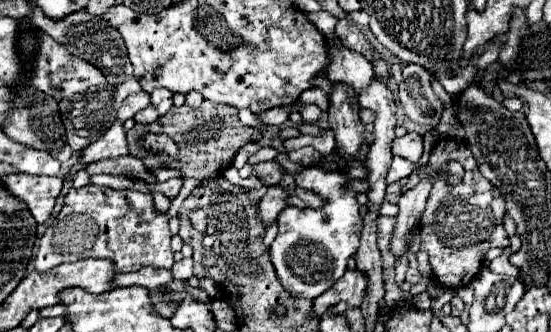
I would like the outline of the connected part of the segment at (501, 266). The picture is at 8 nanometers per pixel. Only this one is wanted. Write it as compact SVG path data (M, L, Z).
M504 250L498 258L494 258L494 260L490 262L490 266L488 266L488 268L490 268L492 272L496 272L496 274L508 274L508 276L518 278L520 270L518 270L514 264L510 264L508 256L510 256L510 250Z

